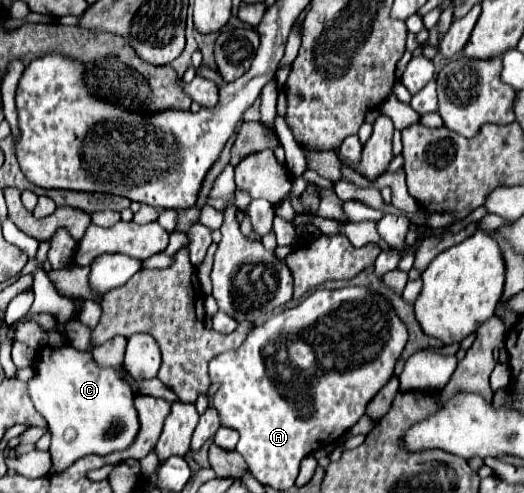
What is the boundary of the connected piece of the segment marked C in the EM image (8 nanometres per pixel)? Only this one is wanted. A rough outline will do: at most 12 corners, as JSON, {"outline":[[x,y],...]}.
{"outline":[[44,348],[28,382],[52,470],[138,436],[124,368]]}

